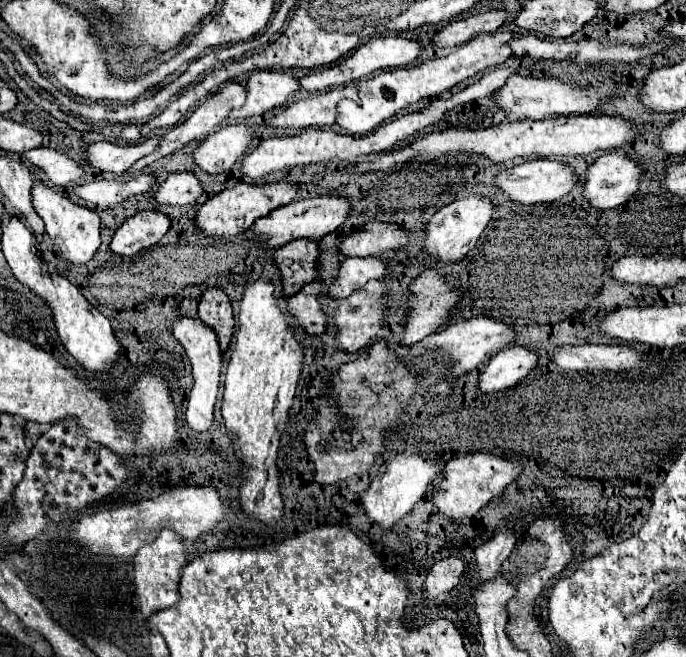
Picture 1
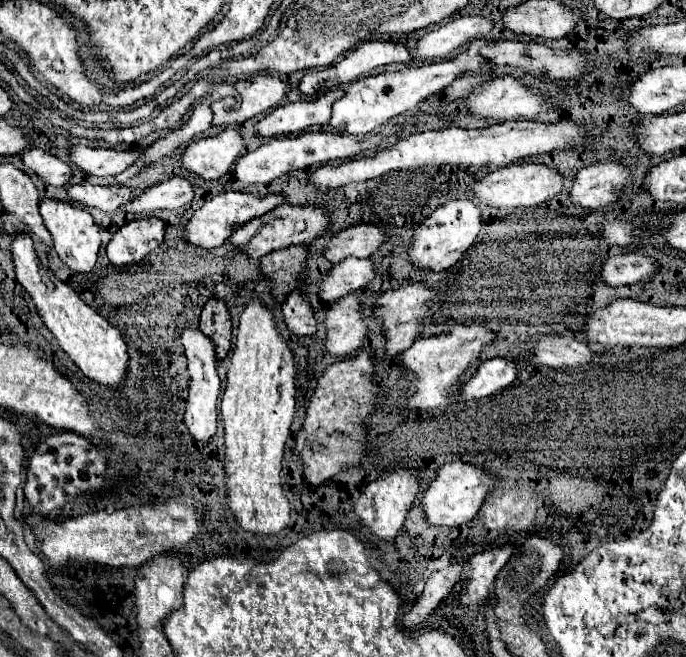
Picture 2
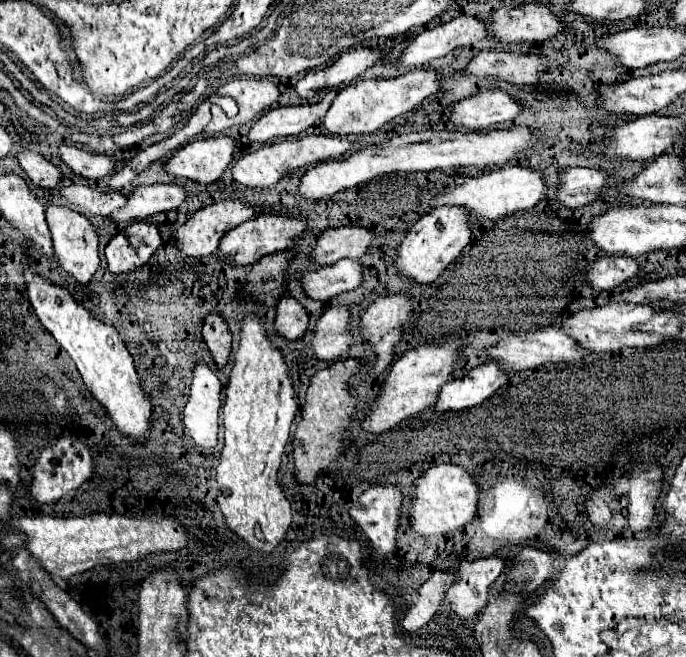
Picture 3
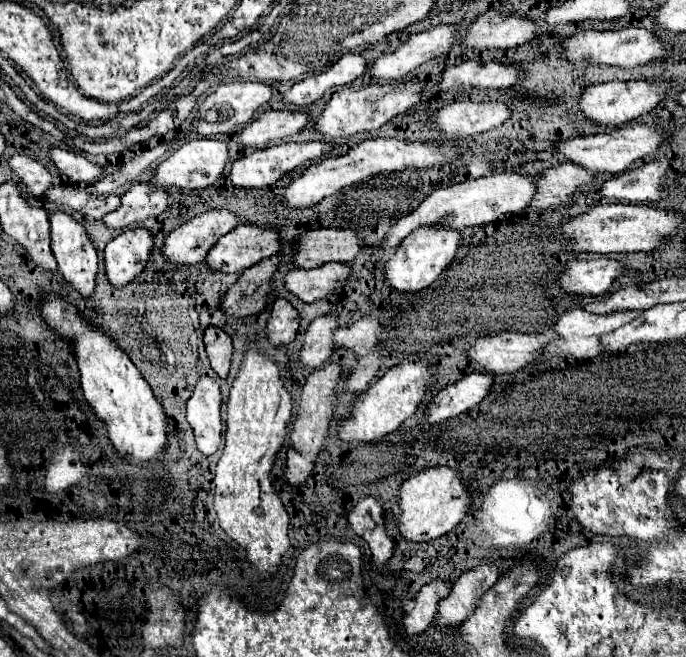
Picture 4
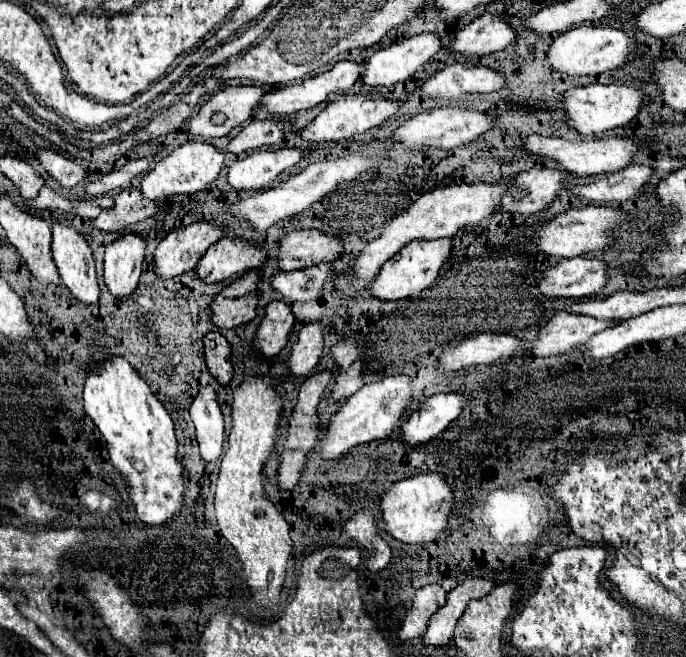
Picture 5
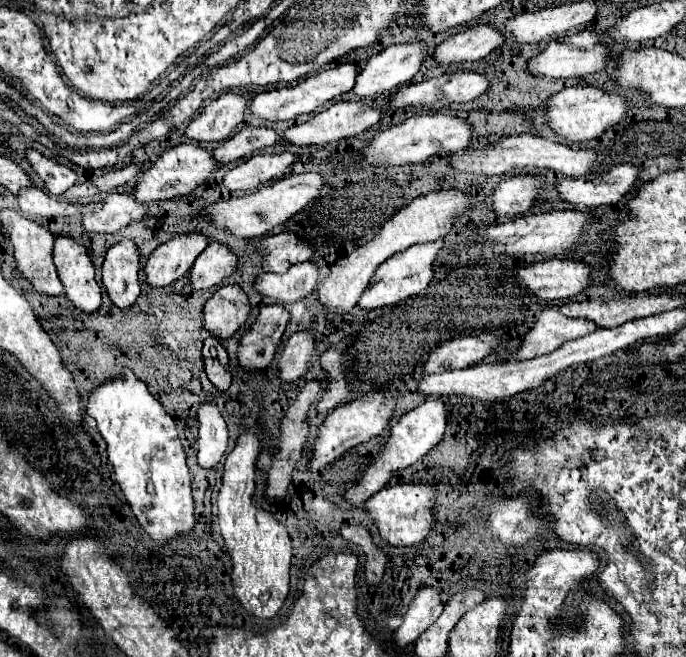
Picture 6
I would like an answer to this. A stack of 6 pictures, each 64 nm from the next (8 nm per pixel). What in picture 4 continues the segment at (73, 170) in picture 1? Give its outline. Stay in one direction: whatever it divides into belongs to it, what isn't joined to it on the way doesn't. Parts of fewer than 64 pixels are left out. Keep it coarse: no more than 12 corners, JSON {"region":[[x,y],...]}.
{"region":[[24,154],[8,158],[8,166],[40,198],[52,176],[38,160]]}

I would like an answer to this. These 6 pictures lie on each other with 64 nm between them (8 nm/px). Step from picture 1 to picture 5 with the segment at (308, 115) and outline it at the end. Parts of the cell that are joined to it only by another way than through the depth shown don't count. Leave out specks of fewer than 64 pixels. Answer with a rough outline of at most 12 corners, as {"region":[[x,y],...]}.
{"region":[[252,120],[226,152],[242,154],[282,140],[280,120]]}

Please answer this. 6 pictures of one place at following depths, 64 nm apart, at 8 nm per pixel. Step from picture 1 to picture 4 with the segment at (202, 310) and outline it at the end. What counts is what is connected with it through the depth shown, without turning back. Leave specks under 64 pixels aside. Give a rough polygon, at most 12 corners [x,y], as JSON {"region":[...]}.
{"region":[[210,326],[204,332],[208,360],[228,378],[232,338]]}

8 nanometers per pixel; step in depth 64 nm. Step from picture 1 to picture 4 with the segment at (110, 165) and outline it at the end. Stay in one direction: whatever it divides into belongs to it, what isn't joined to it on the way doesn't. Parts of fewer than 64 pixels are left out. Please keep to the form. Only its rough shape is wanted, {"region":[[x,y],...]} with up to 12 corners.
{"region":[[52,148],[48,158],[66,184],[90,184],[102,166],[82,154]]}

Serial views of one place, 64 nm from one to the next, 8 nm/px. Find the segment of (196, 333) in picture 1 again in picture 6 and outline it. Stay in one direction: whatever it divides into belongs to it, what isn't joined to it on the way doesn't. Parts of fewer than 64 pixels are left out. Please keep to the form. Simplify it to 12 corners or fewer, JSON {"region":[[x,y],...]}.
{"region":[[220,410],[198,412],[198,466],[216,468],[228,448]]}

